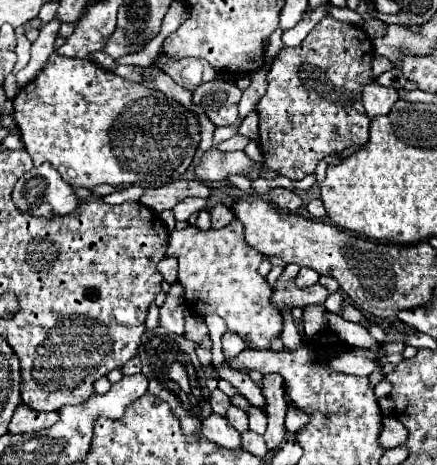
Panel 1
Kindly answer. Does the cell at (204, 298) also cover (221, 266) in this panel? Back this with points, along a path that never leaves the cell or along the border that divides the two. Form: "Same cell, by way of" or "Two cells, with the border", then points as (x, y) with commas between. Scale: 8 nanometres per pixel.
Same cell, by way of (203, 296), (213, 268)

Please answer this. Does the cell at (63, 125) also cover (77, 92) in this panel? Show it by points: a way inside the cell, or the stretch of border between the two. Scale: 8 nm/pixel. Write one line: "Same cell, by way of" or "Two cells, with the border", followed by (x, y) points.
Same cell, by way of (62, 107)

